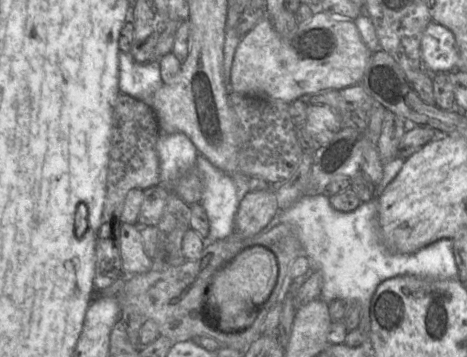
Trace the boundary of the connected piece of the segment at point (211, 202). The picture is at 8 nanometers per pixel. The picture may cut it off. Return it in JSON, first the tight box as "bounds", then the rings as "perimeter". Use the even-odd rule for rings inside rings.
{"bounds":[195,154,239,242],"perimeter":[[[198,154],[195,167],[204,182],[200,201],[209,220],[206,242],[224,239],[235,233],[235,215],[239,206],[238,190],[231,175]]]}

